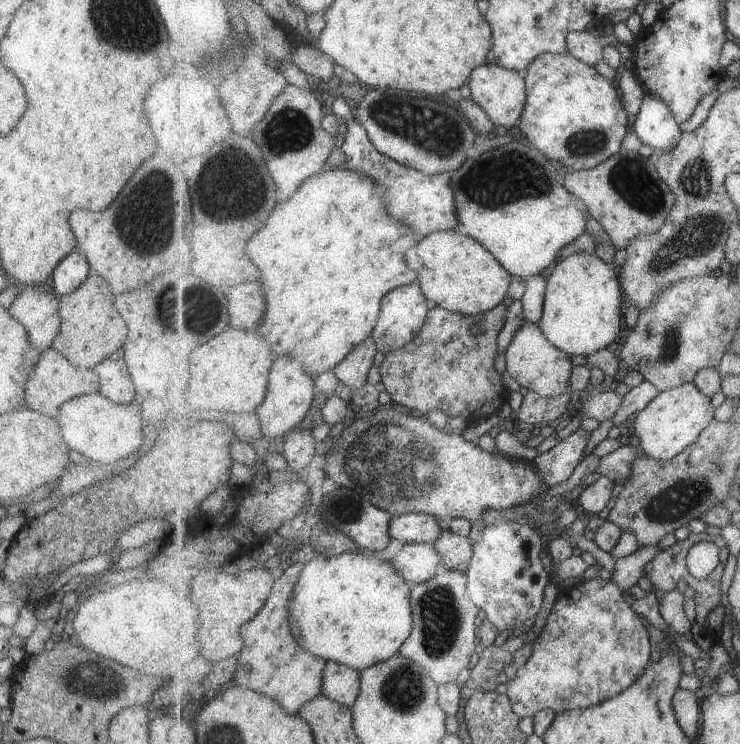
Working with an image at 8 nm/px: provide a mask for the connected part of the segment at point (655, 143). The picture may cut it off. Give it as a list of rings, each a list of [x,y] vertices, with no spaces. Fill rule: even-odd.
[[[649,91],[645,93],[644,103],[633,128],[644,144],[655,149],[674,149],[683,134],[672,108],[662,98]]]

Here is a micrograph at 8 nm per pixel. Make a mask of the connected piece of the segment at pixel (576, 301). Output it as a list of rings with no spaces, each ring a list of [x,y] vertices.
[[[575,253],[560,261],[548,278],[544,315],[539,326],[568,356],[590,356],[611,346],[623,326],[621,306],[626,301],[617,272],[596,253]]]

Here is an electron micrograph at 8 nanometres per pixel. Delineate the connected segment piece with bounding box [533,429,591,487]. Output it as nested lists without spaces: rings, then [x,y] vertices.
[[[577,429],[533,460],[536,469],[542,474],[542,481],[548,487],[565,482],[573,474],[577,464],[584,458],[589,438],[591,433]]]

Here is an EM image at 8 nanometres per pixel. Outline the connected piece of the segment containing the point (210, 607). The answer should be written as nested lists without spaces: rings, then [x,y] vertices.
[[[254,568],[239,574],[225,572],[203,572],[195,578],[195,604],[199,604],[201,612],[201,654],[209,660],[225,660],[239,654],[245,648],[245,640],[241,636],[243,624],[251,622],[266,606],[274,590],[275,578],[269,569]]]

